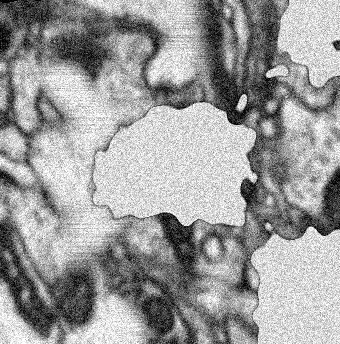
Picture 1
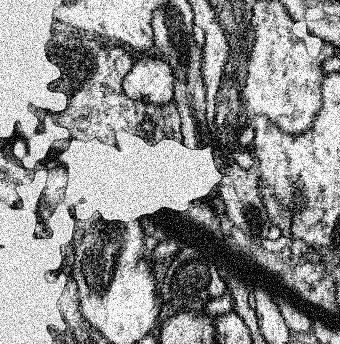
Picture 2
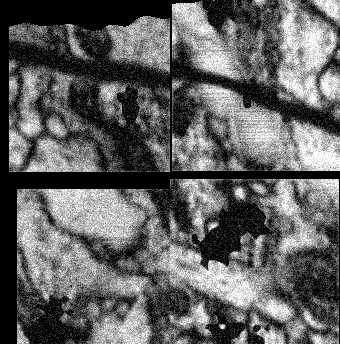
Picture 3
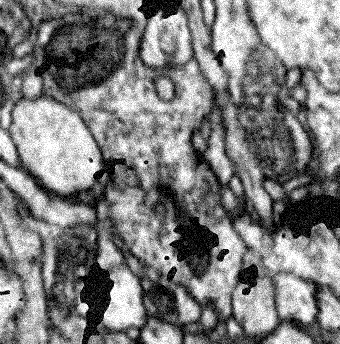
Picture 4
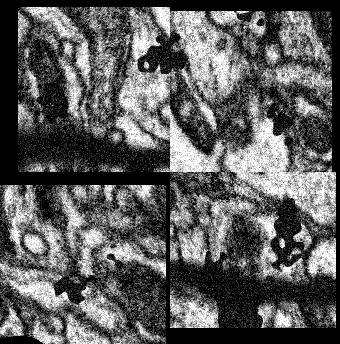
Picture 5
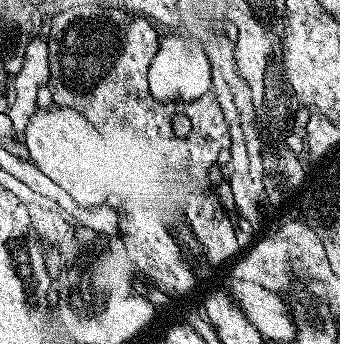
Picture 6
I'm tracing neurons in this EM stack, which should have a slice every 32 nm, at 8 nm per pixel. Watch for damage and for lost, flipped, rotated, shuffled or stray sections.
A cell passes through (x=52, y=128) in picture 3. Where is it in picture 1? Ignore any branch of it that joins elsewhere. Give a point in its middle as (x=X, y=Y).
(x=50, y=114)

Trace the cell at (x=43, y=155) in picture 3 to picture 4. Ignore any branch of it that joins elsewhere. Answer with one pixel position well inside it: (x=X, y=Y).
(x=54, y=143)

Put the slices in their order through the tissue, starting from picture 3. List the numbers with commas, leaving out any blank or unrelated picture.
3, 5, 1, 2, 6, 4

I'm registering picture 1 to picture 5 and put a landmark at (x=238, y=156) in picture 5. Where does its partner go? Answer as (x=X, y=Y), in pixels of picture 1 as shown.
(x=76, y=337)

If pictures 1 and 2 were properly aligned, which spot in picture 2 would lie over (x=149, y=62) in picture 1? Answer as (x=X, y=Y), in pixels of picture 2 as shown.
(x=128, y=77)

